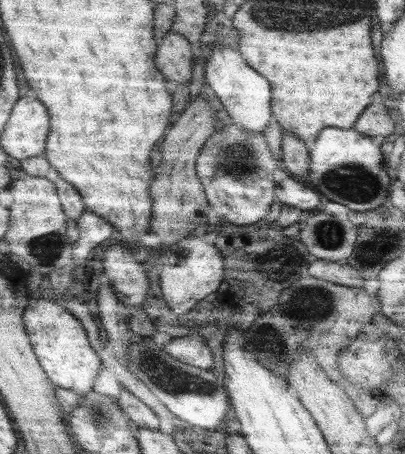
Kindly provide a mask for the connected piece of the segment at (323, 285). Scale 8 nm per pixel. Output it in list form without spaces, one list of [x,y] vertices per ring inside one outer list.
[[[300,276],[288,288],[282,290],[282,296],[278,296],[276,306],[272,306],[268,312],[270,318],[266,320],[272,332],[266,332],[264,316],[258,316],[250,324],[250,328],[242,332],[242,338],[246,342],[244,350],[248,350],[260,366],[270,370],[284,382],[288,382],[288,374],[294,362],[298,362],[300,358],[310,358],[332,382],[340,386],[340,390],[348,394],[348,398],[354,402],[354,406],[366,420],[368,416],[372,416],[378,404],[376,400],[372,400],[370,392],[364,392],[362,386],[354,386],[342,374],[342,370],[338,368],[338,356],[354,342],[354,338],[358,338],[360,330],[364,330],[374,312],[380,312],[378,298],[368,296],[368,292],[364,290],[336,286],[332,282],[316,280],[310,276]]]

